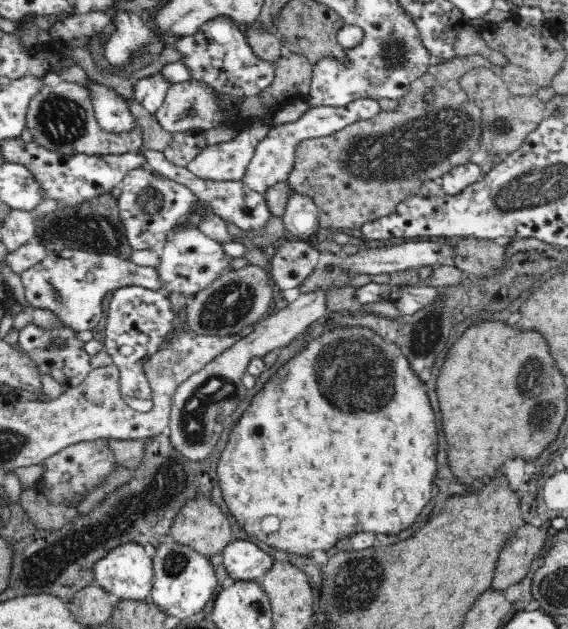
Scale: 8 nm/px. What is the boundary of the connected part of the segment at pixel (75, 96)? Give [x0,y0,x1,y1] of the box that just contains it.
[27,81,142,155]

